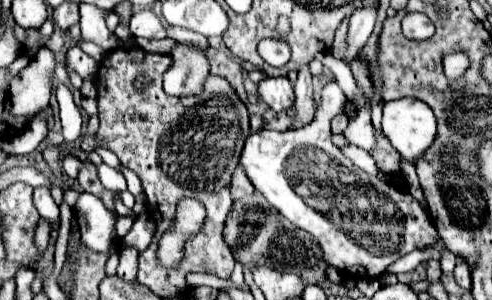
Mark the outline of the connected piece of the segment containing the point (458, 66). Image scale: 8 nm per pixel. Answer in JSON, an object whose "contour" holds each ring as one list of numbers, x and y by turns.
{"contour":[[456,52,456,54,450,54,444,58,444,72,448,78,462,76,466,68,468,68,468,58,462,52]]}

